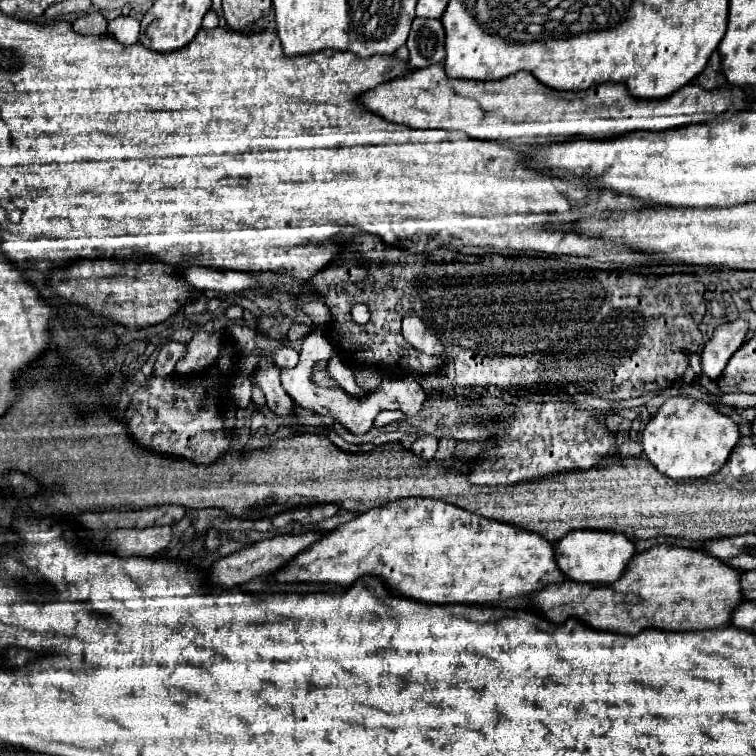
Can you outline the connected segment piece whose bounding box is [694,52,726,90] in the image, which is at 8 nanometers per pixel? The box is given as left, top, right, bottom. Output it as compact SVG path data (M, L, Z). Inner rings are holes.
M714 52L706 64L706 68L700 72L700 76L694 80L694 84L702 86L704 90L714 90L726 84L726 78L722 74L722 66L720 66L720 56Z

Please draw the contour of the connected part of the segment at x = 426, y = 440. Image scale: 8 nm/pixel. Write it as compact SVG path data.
M430 434L418 436L412 444L412 452L418 454L420 458L424 458L424 460L432 460L434 454L436 454L436 448L438 448L438 438L430 436Z

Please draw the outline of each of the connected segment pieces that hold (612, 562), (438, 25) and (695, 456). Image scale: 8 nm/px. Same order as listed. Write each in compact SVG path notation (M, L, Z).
M574 530L568 532L556 544L556 560L558 568L574 582L586 584L612 584L624 570L628 568L630 560L636 556L636 544L628 540L622 532L592 532L592 530Z
M414 18L406 42L410 50L410 66L426 68L444 60L444 28L440 20Z
M690 396L668 398L642 432L646 458L670 478L700 478L718 472L738 440L740 432L732 418L720 414L712 404Z

